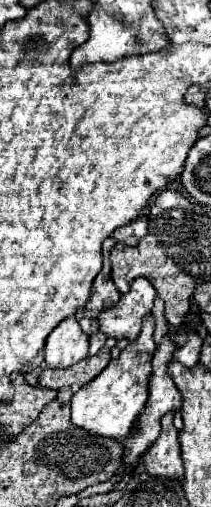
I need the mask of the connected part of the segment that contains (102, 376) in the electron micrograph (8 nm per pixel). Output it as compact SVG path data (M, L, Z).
M149 313L143 321L143 329L139 333L139 339L129 343L117 359L111 359L111 363L99 373L91 383L83 385L71 399L71 421L77 427L83 427L89 433L101 435L101 437L113 437L113 439L125 439L133 427L133 421L141 415L147 393L149 393L149 377L151 377L151 357L157 349L153 341L153 329L155 319Z

